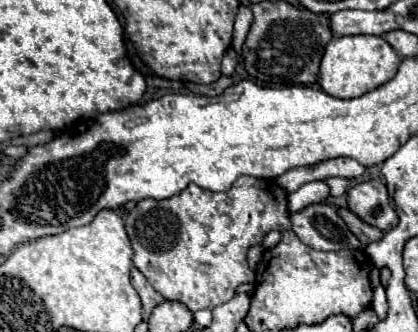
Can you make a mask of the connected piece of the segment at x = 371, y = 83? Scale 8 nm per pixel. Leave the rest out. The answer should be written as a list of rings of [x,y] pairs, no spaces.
[[[339,36],[333,38],[321,60],[319,84],[335,98],[359,98],[389,82],[401,64],[399,54],[381,36]]]

